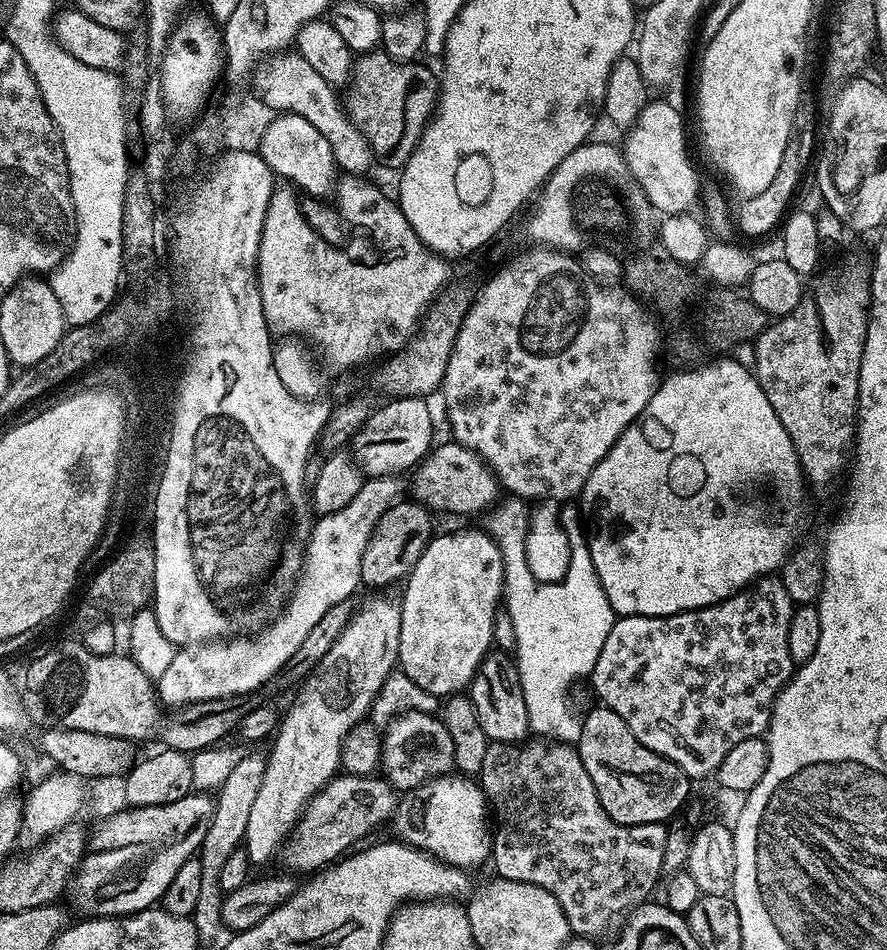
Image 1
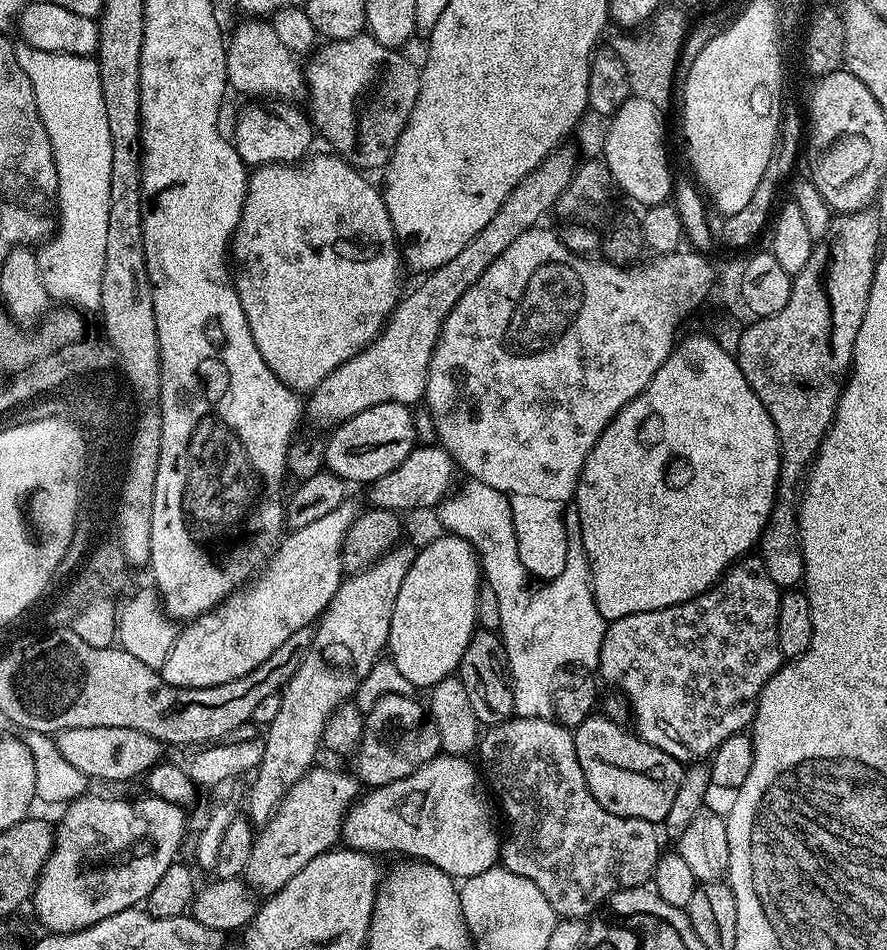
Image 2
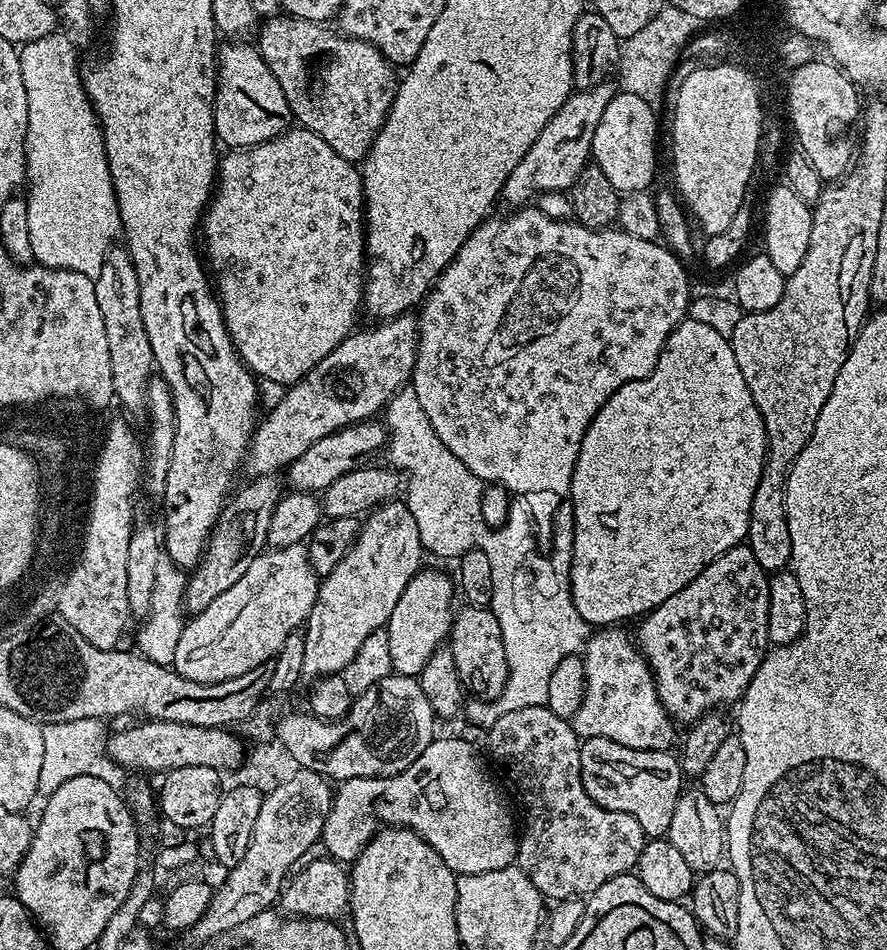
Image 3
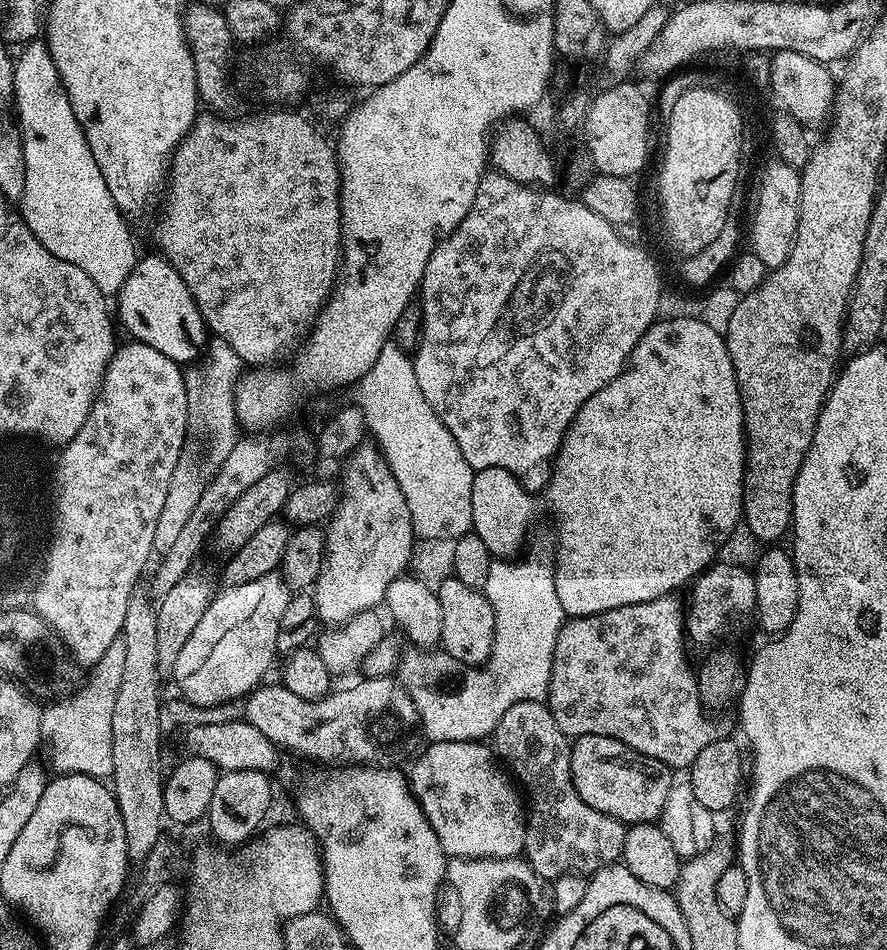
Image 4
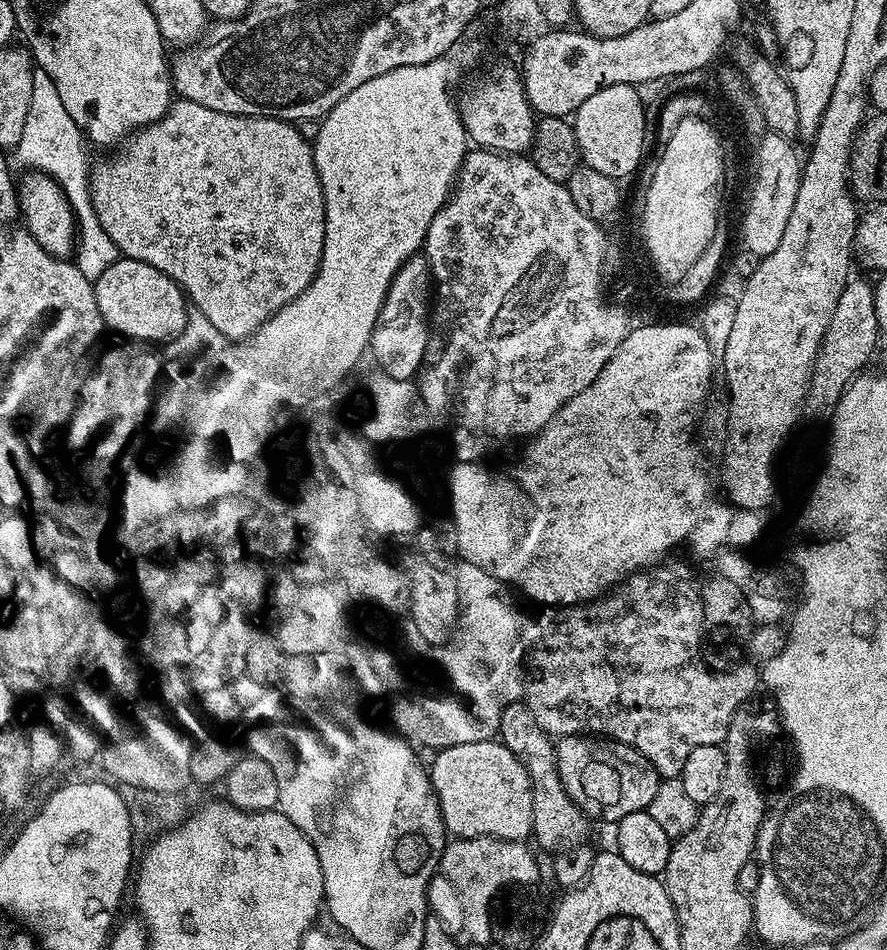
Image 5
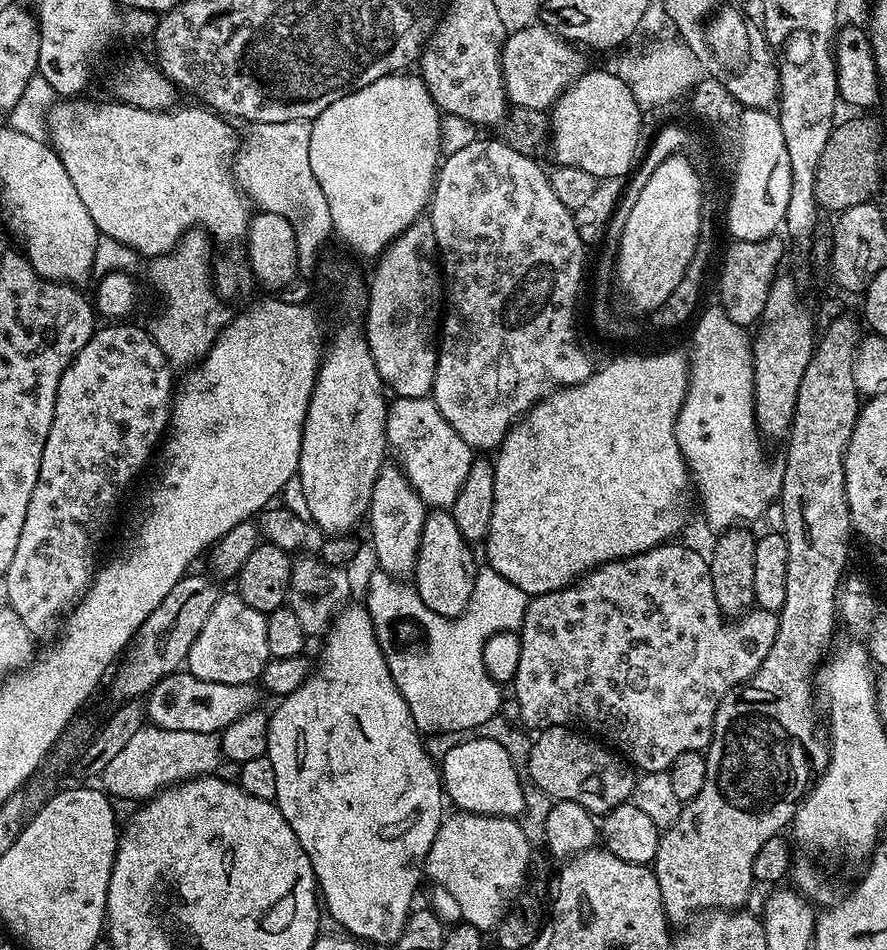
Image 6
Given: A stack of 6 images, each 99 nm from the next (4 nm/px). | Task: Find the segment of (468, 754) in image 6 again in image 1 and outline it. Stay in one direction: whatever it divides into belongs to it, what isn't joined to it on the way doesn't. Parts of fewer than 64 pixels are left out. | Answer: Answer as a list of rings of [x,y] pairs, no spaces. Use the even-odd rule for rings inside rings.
[[[449,774],[413,788],[403,801],[394,824],[400,827],[399,839],[414,848],[436,856],[444,864],[471,869],[491,855],[488,803],[479,785],[463,774]]]

